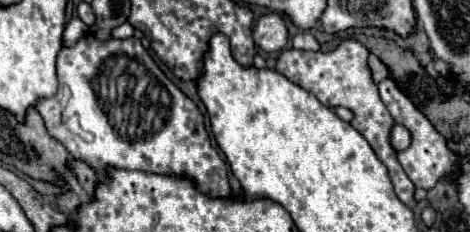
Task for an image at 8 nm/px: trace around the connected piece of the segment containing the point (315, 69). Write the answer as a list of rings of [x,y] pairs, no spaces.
[[[345,39],[335,51],[331,53],[313,53],[313,51],[301,51],[301,49],[287,49],[279,55],[277,59],[277,71],[283,73],[289,81],[301,85],[303,89],[307,89],[309,93],[313,93],[323,105],[327,107],[347,107],[355,113],[351,125],[369,141],[369,145],[373,147],[373,151],[377,153],[377,157],[385,163],[389,177],[395,185],[395,193],[397,197],[407,205],[407,207],[415,207],[417,201],[413,197],[415,193],[415,185],[409,181],[409,177],[405,175],[405,171],[401,169],[401,163],[397,161],[397,151],[391,145],[391,129],[395,125],[391,113],[387,111],[385,103],[379,97],[379,89],[377,83],[373,81],[371,69],[367,65],[367,57],[369,51],[365,49],[363,43],[355,41],[355,39]]]

